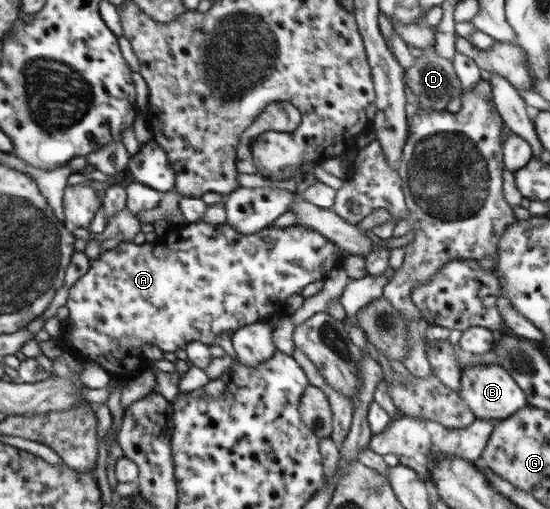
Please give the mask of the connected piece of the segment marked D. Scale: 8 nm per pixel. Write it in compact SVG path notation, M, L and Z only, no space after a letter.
M435 45L422 49L424 54L414 59L412 67L405 68L405 82L418 94L418 104L428 110L446 110L452 98L460 101L463 95L462 83L454 71L452 61L438 55Z

